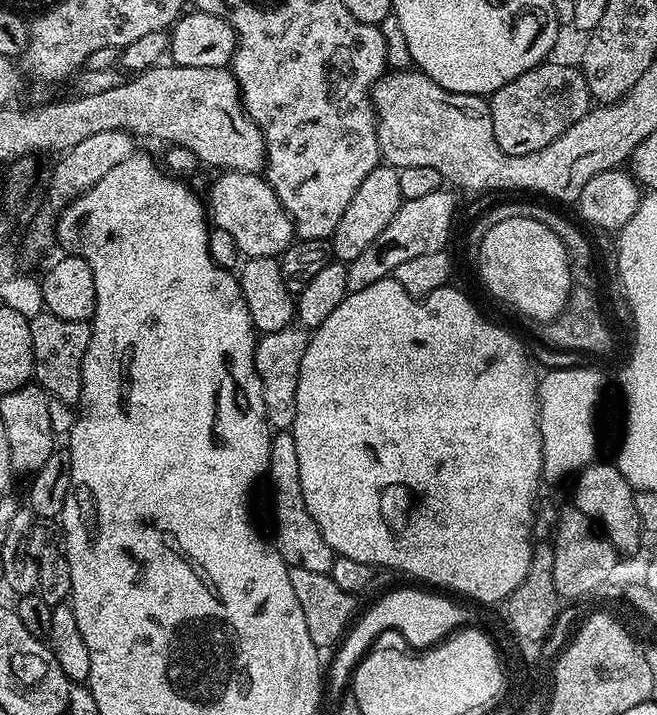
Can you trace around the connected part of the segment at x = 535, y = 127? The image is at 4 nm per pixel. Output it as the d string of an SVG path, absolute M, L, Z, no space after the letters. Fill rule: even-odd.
M545 62L526 70L514 82L506 82L490 97L488 109L494 126L494 138L506 154L530 154L542 150L558 138L578 118L588 113L590 97L586 78L579 67Z

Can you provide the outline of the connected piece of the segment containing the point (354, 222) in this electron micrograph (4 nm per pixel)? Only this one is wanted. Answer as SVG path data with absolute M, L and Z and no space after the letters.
M380 163L374 170L370 170L370 174L366 174L362 186L354 190L354 198L350 198L346 210L342 210L342 218L338 218L338 226L330 238L331 255L340 262L358 258L358 254L362 254L362 250L366 250L366 246L370 246L370 242L374 242L374 238L378 238L378 234L386 230L390 218L398 214L403 203L397 169Z

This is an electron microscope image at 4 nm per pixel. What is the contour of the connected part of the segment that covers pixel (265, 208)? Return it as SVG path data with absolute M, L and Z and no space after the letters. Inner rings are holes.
M221 171L220 176L212 184L212 193L206 196L206 208L210 213L210 220L216 224L236 243L236 248L244 252L245 257L249 256L275 256L279 257L281 252L288 249L288 245L294 240L294 225L288 211L278 202L278 196L263 175L254 172L230 172Z

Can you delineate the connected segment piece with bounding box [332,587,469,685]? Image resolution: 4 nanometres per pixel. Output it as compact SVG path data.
M416 588L388 590L375 601L376 604L364 617L357 619L349 627L346 635L335 649L336 657L332 660L332 676L338 683L347 685L360 659L377 643L383 632L397 632L405 645L416 650L431 648L441 640L452 635L461 626L469 623L468 616L452 600L444 596L435 596L435 591L419 592Z

